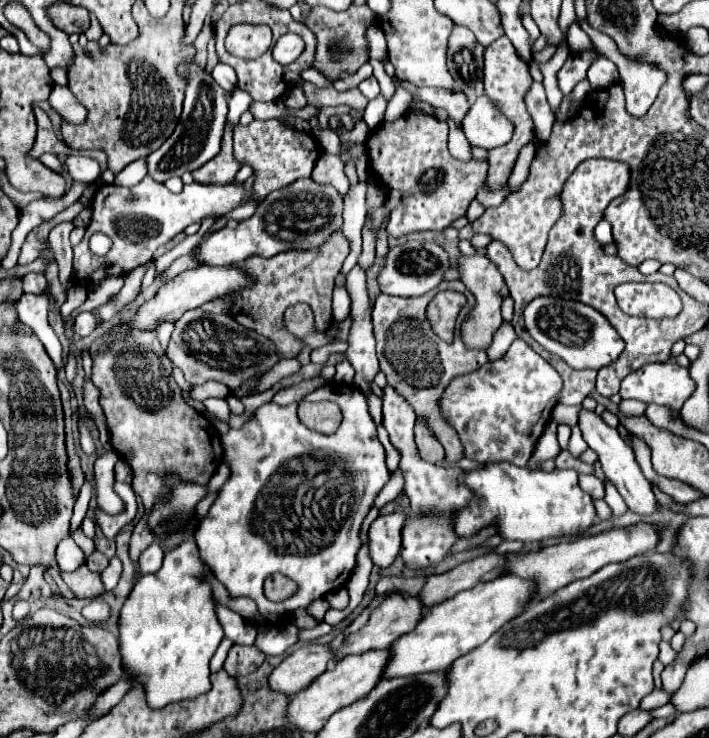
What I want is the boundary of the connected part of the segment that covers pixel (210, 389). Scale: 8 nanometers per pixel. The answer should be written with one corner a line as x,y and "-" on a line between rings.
206,381
202,385
192,387
192,391
190,391
190,397
198,403
202,403
204,399
210,399
210,397
228,397
228,395
230,395
230,389
216,381

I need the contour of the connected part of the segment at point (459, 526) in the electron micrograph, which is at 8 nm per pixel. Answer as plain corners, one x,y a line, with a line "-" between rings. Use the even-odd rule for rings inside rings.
486,463
474,471
464,471
460,483
472,489
474,501
456,511
452,527
458,539
468,539
484,527
494,525
502,539
534,543
548,537
578,535
596,519
592,497
580,489
574,469
554,469
548,473
512,463

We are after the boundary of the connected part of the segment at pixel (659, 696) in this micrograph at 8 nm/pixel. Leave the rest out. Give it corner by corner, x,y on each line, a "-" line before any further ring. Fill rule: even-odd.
654,689
652,693
648,693
648,695
640,701
640,709
652,711
652,709
656,709
656,707
660,707
660,705
666,705
666,703
670,701
670,697
672,697
672,695
664,693
664,689

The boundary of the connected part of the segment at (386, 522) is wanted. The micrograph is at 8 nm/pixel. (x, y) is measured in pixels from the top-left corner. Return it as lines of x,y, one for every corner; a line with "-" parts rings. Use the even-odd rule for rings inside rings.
390,513
384,517
378,517
368,531
370,539
370,559
376,567
386,569
394,563
396,555
400,553
400,533
404,527
404,515
402,513

